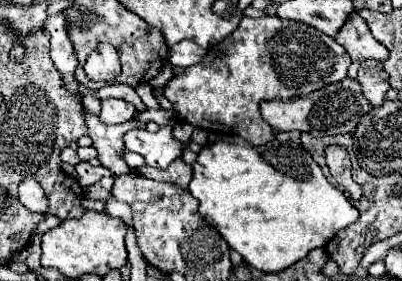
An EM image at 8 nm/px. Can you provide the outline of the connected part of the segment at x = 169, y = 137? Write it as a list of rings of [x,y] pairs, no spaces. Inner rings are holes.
[[[165,125],[165,127],[159,127],[159,131],[155,133],[149,133],[145,129],[129,131],[125,135],[125,147],[129,151],[139,153],[149,167],[167,169],[175,159],[181,157],[185,143],[173,137],[171,125]]]

